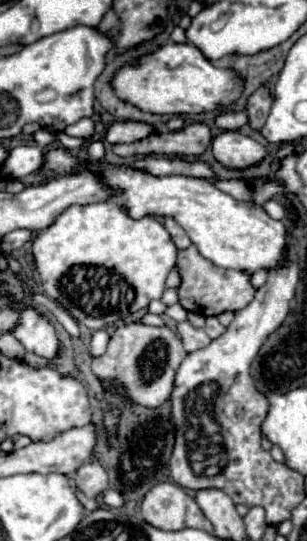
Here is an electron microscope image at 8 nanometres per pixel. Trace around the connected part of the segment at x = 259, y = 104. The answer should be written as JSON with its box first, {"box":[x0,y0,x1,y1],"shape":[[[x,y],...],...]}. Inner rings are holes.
{"box":[248,88,272,130],"shape":[[[260,88],[260,92],[254,92],[248,98],[248,116],[250,116],[250,126],[254,130],[260,130],[270,114],[270,106],[272,106],[272,96],[268,88]]]}

